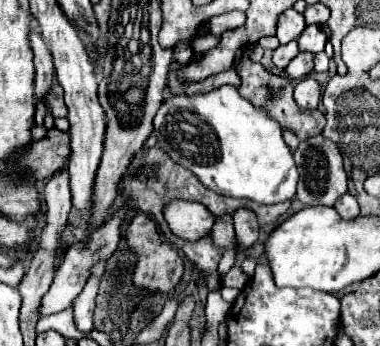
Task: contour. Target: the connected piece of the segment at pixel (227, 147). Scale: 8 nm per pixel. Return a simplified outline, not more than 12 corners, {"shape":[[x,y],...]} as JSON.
{"shape":[[235,87],[169,95],[157,147],[265,205],[299,181],[279,123]]}

